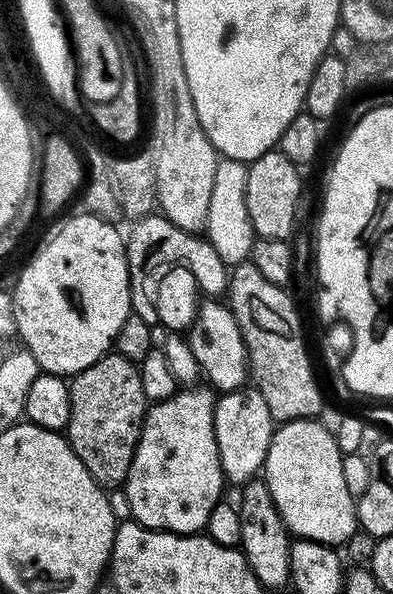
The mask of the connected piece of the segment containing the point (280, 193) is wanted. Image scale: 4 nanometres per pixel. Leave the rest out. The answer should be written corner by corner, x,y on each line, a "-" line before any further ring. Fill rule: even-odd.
269,151
248,165
246,179
246,211
250,215
253,234
266,240
288,241
296,225
296,208
300,205
301,170
286,155

